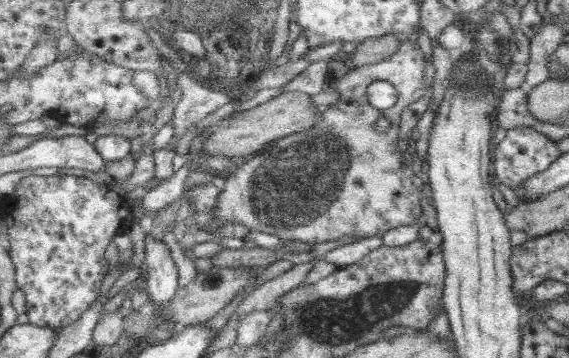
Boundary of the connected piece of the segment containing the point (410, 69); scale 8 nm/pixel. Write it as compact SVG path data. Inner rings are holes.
M408 38L400 43L400 49L389 60L348 71L337 82L335 91L339 93L338 102L318 110L315 127L281 138L268 152L262 150L259 154L242 159L232 174L221 179L217 217L223 223L231 221L244 225L251 231L307 244L333 242L343 236L359 236L361 239L382 237L389 230L420 224L421 189L411 183L403 170L403 151L399 149L399 122L401 112L426 94L425 65L423 50L419 48L417 41ZM377 81L389 81L397 88L401 96L397 107L378 110L369 104L369 86ZM381 117L387 117L391 123L390 129L385 133L377 132L377 120Z

